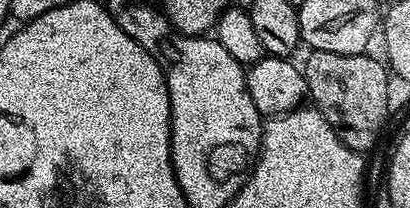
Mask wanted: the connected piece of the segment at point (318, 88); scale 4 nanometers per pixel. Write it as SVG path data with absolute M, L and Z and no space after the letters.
M309 50L303 61L303 73L312 105L335 128L339 140L347 148L366 152L377 142L385 121L389 118L390 71L384 61L372 58L372 53L340 54Z

